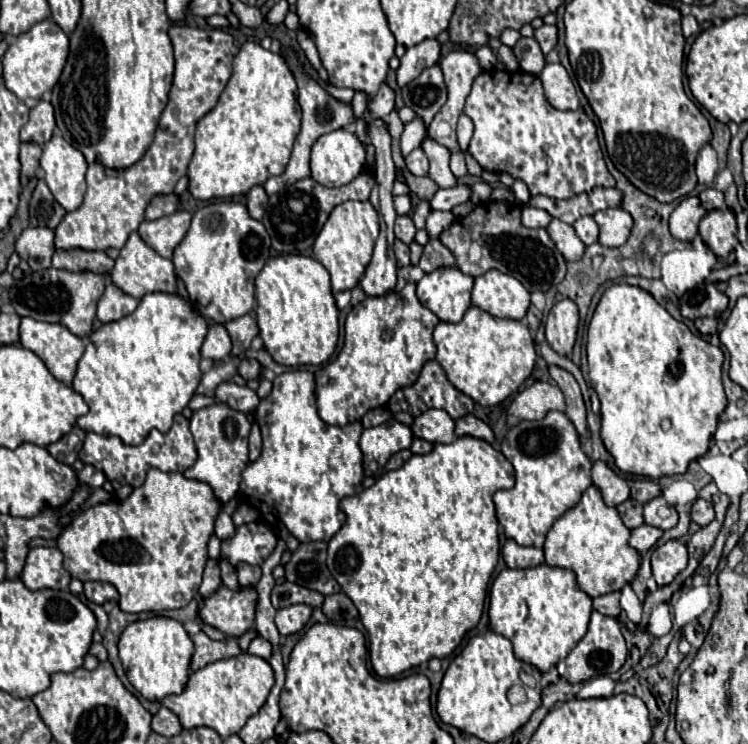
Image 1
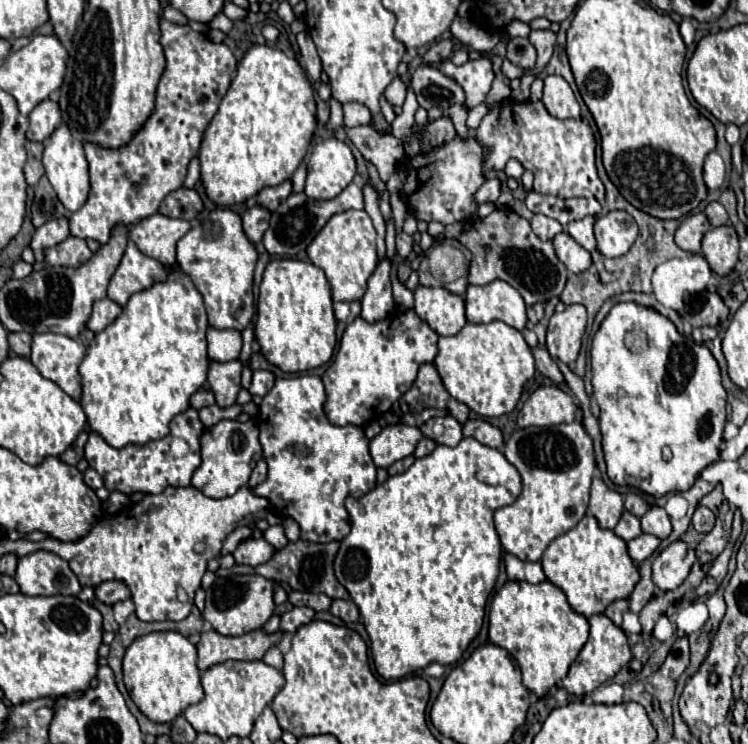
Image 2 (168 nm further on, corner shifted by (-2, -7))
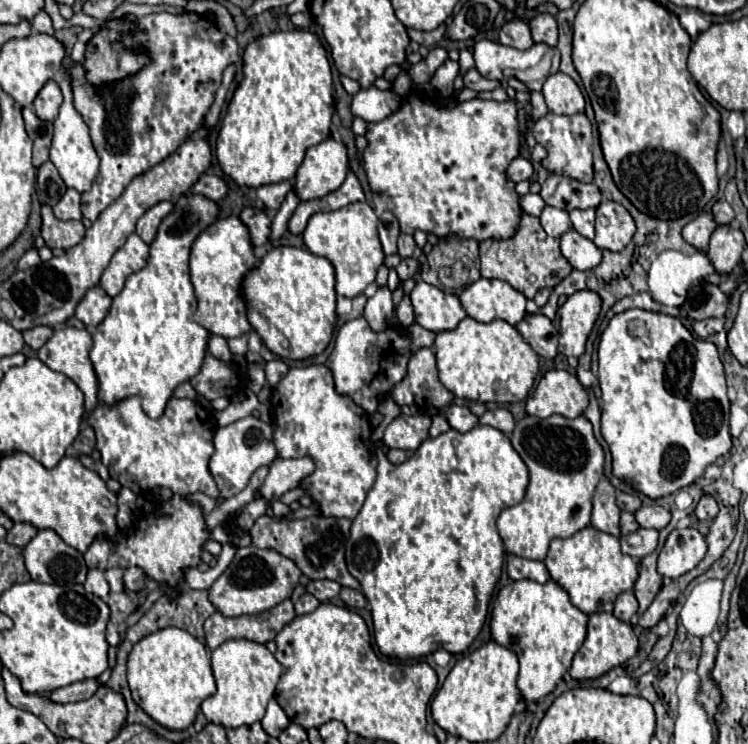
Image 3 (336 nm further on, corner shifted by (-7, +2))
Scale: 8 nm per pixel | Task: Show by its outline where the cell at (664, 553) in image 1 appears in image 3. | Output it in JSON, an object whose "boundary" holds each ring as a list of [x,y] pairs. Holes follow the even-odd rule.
{"boundary":[[[674,529],[658,555],[658,573],[670,579],[682,577],[702,561],[706,549],[706,541],[696,529]]]}

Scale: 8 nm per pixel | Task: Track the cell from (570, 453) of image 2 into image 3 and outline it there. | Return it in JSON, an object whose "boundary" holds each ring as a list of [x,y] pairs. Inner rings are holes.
{"boundary":[[[526,415],[522,421],[516,423],[516,427],[510,435],[510,441],[530,471],[530,485],[526,489],[524,499],[518,505],[506,507],[500,513],[498,533],[504,541],[504,547],[508,553],[542,561],[546,557],[546,551],[548,551],[548,545],[552,539],[556,539],[556,537],[566,539],[590,523],[592,495],[602,477],[604,451],[592,433],[592,423],[584,415],[580,415],[576,419],[566,419],[562,415],[552,415],[548,419]]]}

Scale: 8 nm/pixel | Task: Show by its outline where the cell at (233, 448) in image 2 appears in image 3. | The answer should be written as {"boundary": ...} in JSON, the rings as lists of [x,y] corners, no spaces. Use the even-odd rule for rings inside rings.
{"boundary":[[[252,415],[238,419],[226,427],[220,427],[214,435],[214,447],[216,447],[216,451],[210,459],[210,473],[218,485],[220,499],[234,497],[236,491],[242,491],[248,485],[252,473],[260,465],[270,465],[278,455],[276,447],[272,443],[272,427]]]}

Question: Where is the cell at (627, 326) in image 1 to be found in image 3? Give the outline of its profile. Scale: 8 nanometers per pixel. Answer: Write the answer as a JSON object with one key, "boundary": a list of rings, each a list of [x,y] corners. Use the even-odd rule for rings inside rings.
{"boundary":[[[626,309],[624,313],[616,313],[608,327],[604,329],[602,337],[600,337],[600,345],[598,345],[598,363],[600,363],[600,371],[598,371],[598,379],[600,379],[600,389],[602,389],[602,437],[606,439],[610,453],[612,453],[612,471],[618,479],[630,483],[636,491],[648,495],[650,499],[660,499],[664,495],[676,493],[682,487],[690,485],[692,481],[696,481],[704,469],[714,463],[718,457],[726,455],[732,447],[732,437],[728,433],[728,413],[730,413],[730,401],[726,395],[726,377],[724,377],[724,367],[718,355],[718,349],[714,343],[696,337],[694,333],[690,333],[680,319],[672,317],[672,315],[664,315],[664,313],[648,313],[644,309]]]}

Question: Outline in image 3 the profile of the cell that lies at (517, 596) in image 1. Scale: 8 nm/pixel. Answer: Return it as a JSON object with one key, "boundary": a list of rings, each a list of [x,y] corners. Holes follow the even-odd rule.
{"boundary":[[[532,579],[510,581],[504,585],[492,605],[492,639],[518,655],[518,689],[526,703],[548,695],[562,675],[570,669],[574,653],[586,637],[588,615],[576,609],[568,593],[552,579],[538,583]]]}

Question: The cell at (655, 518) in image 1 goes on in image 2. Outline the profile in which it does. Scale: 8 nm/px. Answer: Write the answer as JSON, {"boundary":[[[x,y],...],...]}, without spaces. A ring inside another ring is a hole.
{"boundary":[[[651,506],[643,516],[641,516],[641,530],[645,534],[653,534],[657,538],[667,538],[671,534],[671,522],[669,516],[663,508]]]}

